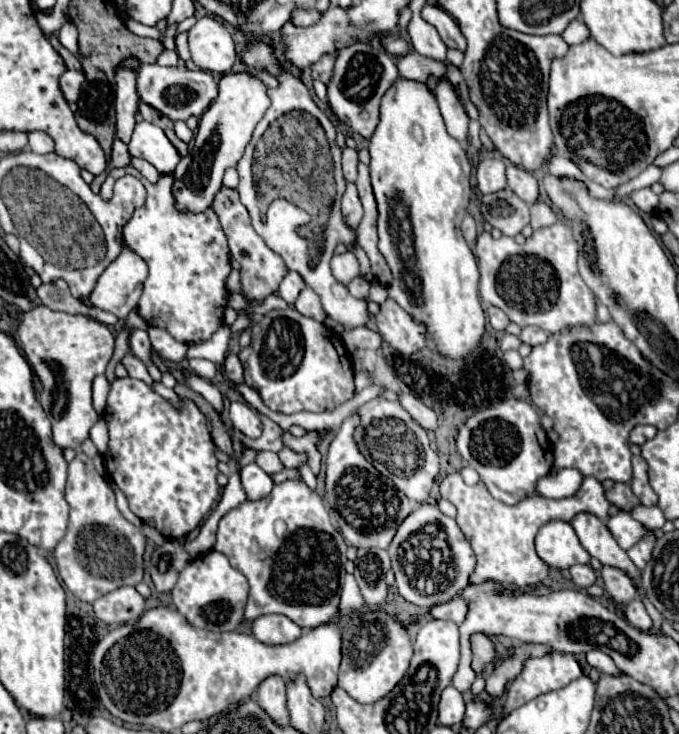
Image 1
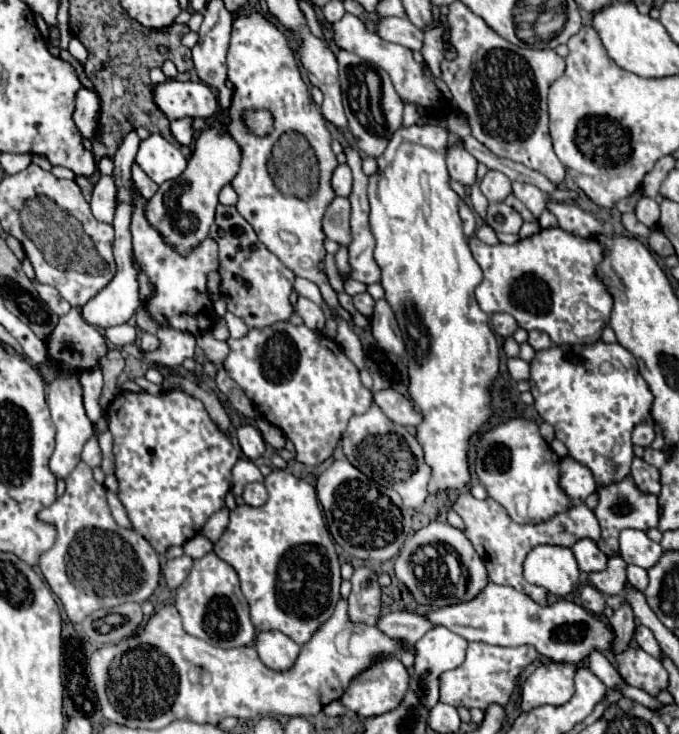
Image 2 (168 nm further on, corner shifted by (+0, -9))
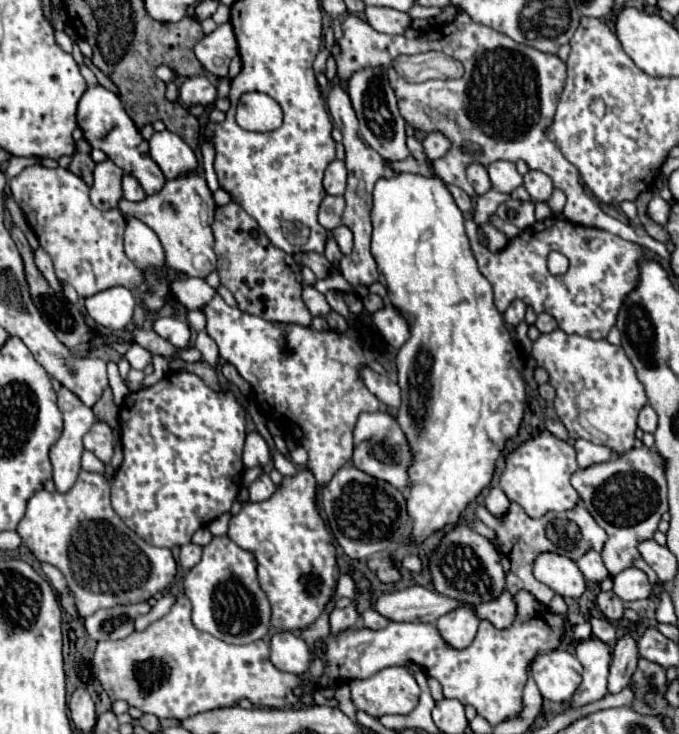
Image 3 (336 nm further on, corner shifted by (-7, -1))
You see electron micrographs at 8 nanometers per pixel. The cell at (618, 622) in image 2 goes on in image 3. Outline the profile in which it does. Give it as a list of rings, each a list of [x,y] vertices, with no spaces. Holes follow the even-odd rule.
[[[624,634],[616,640],[616,646],[612,650],[612,666],[610,666],[610,678],[608,678],[608,692],[616,694],[622,688],[628,686],[636,666],[638,666],[638,644],[630,634]]]

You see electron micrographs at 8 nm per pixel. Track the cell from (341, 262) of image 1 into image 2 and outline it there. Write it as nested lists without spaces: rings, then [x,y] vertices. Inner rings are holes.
[[[339,246],[337,254],[335,254],[335,262],[337,262],[337,270],[341,274],[349,272],[349,256],[347,256],[347,248],[345,246]]]

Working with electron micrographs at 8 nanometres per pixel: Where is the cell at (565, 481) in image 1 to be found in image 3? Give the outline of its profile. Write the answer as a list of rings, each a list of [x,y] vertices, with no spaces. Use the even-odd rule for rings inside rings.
[[[576,440],[574,444],[576,448],[576,458],[578,458],[578,466],[584,470],[584,468],[590,468],[594,464],[602,464],[602,462],[608,462],[614,458],[614,452],[608,450],[606,446],[596,446],[588,440]]]

